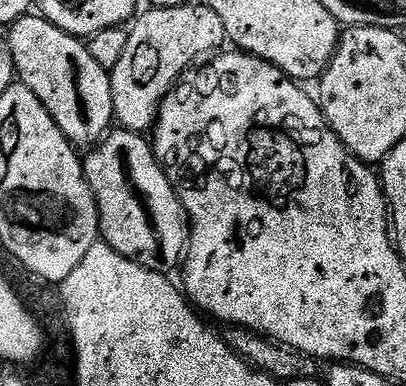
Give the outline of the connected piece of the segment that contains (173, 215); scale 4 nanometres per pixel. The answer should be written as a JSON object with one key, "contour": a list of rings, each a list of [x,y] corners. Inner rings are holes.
{"contour":[[[118,127],[107,133],[87,153],[90,154],[85,154],[82,169],[86,173],[88,187],[96,199],[101,240],[148,271],[173,274],[173,269],[177,270],[183,264],[188,252],[190,219],[186,215],[186,208],[180,203],[176,186],[170,182],[164,166],[154,153],[153,144],[143,134],[129,133]]]}

